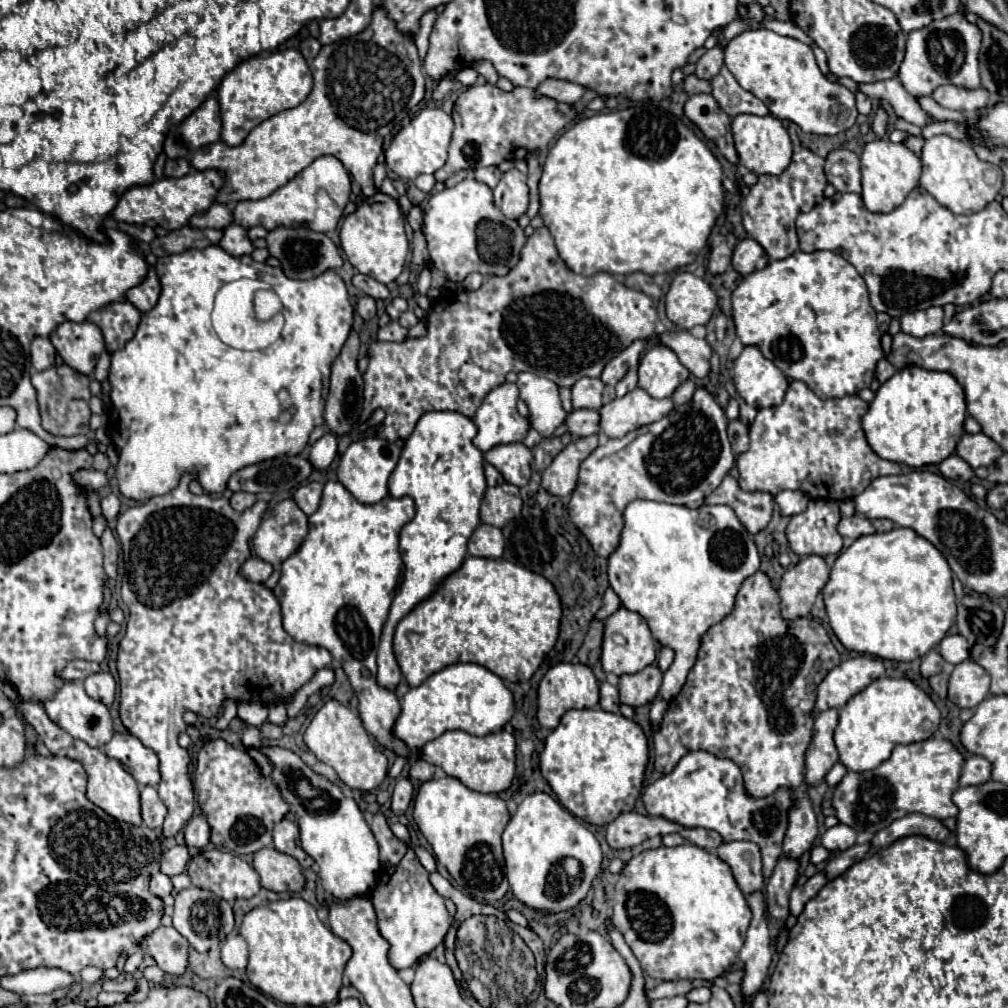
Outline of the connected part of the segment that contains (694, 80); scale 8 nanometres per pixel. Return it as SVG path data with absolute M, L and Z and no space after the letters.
M695 74L687 76L683 82L683 92L691 94L699 94L699 92L711 92L711 80L701 80Z

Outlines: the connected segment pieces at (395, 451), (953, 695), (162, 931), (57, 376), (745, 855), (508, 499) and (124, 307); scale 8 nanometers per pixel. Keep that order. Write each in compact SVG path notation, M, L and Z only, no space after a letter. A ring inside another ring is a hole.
M365 438L365 440L357 440L351 442L351 446L345 450L345 454L339 458L339 466L337 466L337 476L339 482L345 484L345 488L363 504L375 504L379 500L383 500L389 490L387 490L387 480L391 476L391 472L397 466L401 450L389 442L389 440L381 440L381 438Z
M963 660L949 676L949 700L959 708L975 708L989 694L989 682L989 674L975 660Z
M157 928L153 936L145 938L145 944L141 944L145 952L149 952L155 960L157 966L173 976L185 974L189 962L187 962L187 950L189 942L175 930L175 928Z
M67 364L51 366L43 372L35 372L31 376L31 384L37 390L37 402L39 402L39 414L43 428L51 434L59 436L75 436L75 434L91 434L89 428L89 378L85 374L79 374L77 370L69 368ZM85 396L85 398L83 398Z
M725 842L717 848L717 856L727 862L733 876L745 896L763 888L761 876L761 854L759 846L753 842Z
M499 484L493 488L487 488L485 498L481 502L481 522L503 528L507 522L511 522L521 512L521 496L519 488L513 484Z
M111 302L99 314L99 328L105 338L105 346L109 352L121 348L121 344L129 342L129 336L137 330L141 320L141 312L129 302Z

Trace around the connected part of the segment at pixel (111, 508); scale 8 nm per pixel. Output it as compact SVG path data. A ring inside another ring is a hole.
M113 492L105 494L101 498L101 508L103 508L103 516L107 518L107 522L113 522L119 514L119 498Z

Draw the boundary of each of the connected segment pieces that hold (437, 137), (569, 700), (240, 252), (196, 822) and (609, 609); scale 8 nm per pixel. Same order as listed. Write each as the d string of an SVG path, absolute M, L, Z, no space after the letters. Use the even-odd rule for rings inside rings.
M441 108L421 110L407 126L403 126L395 134L389 148L385 150L387 168L393 170L403 180L415 180L419 174L437 172L447 160L447 148L451 142L451 132L453 132L453 120Z
M561 662L547 670L539 684L539 708L537 720L543 728L557 728L561 716L571 708L593 708L599 702L599 684L589 666Z
M229 224L223 230L223 238L221 238L219 248L229 252L231 256L245 256L245 254L253 252L253 244L251 244L251 240L247 236L247 230L243 230L237 224Z
M193 816L189 820L189 824L183 828L183 836L185 836L187 846L205 848L209 844L211 828L209 828L209 824L207 824L207 820L203 816Z
M607 588L605 594L603 594L603 606L601 606L599 612L595 614L595 618L597 618L597 620L605 620L605 618L609 618L619 606L621 606L621 602L619 602L617 594L613 592L613 588Z

